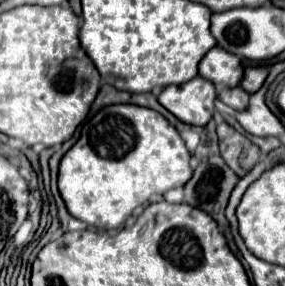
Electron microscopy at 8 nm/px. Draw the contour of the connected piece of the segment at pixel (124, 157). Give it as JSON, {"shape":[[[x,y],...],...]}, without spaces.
{"shape":[[[109,105],[81,125],[77,143],[63,155],[59,163],[59,193],[75,219],[97,229],[117,229],[151,195],[163,195],[173,187],[183,187],[191,175],[189,159],[181,135],[163,115],[139,105]]]}

